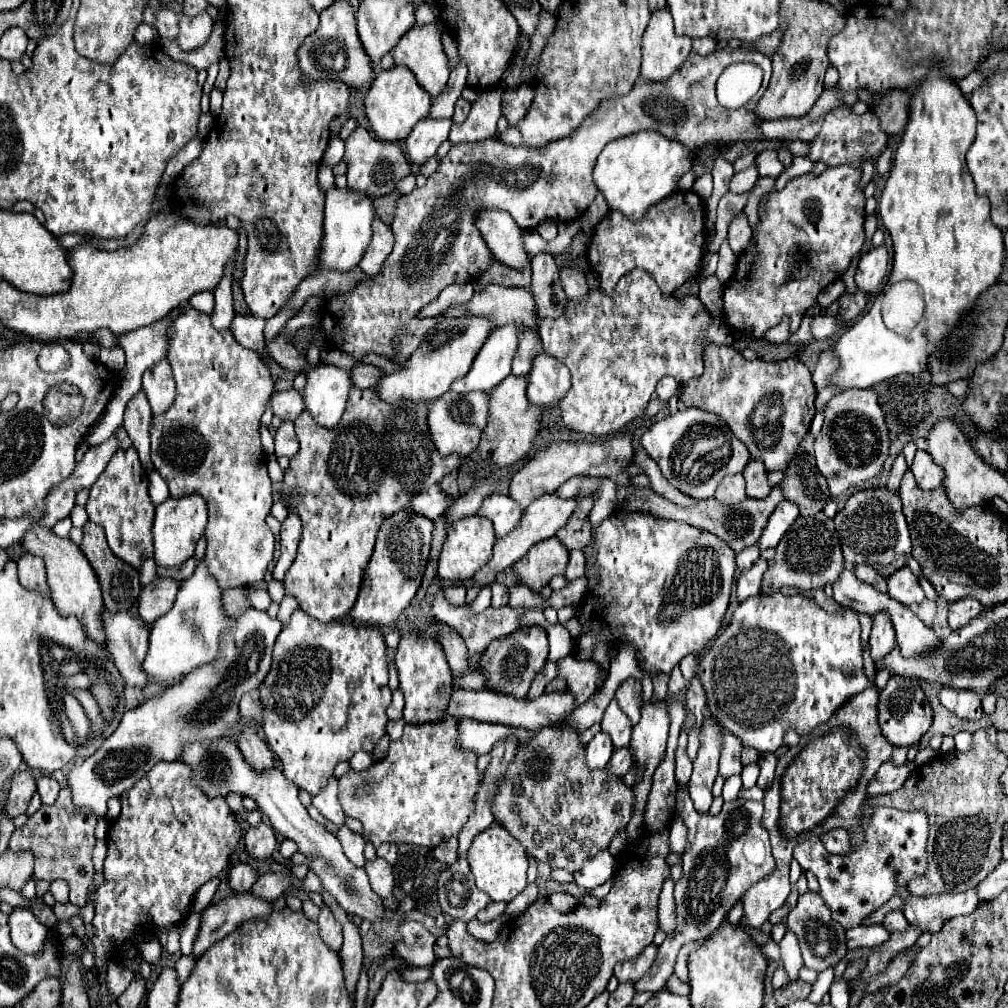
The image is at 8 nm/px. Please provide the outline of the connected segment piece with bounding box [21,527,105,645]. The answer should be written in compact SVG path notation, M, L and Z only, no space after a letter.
M31 527L27 531L27 535L21 539L21 549L25 553L41 557L45 561L47 579L49 579L49 587L51 587L51 599L53 599L55 607L63 615L75 615L77 619L81 619L87 635L91 635L91 639L95 639L97 643L105 645L103 621L99 617L99 613L103 609L101 587L99 587L99 581L97 581L87 557L83 555L83 551L71 539L61 539L51 529L45 529L45 527Z

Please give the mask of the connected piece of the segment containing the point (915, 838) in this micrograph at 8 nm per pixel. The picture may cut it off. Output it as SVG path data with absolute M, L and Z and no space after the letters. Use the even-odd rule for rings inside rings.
M877 807L875 815L865 821L861 817L861 825L865 831L865 845L855 847L851 855L827 855L819 837L809 837L801 841L793 857L799 861L803 871L813 871L821 885L821 895L829 905L833 919L841 923L845 929L851 929L865 921L873 911L877 911L883 903L887 903L895 893L899 883L909 883L915 873L925 871L925 847L929 835L927 815L923 811L903 813L899 809ZM899 873L899 877L895 875Z

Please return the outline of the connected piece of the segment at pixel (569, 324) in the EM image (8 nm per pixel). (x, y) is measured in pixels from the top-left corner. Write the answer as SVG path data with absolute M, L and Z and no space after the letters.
M633 269L619 283L613 295L601 289L591 291L581 303L569 301L565 315L559 317L559 325L543 325L539 329L543 349L553 353L571 371L571 391L559 401L563 423L579 433L589 435L613 435L623 431L631 421L645 413L645 407L655 391L661 377L669 375L679 385L703 373L703 347L705 331L711 325L711 313L699 301L699 297L689 295L683 299L663 297L655 279L647 275L645 269Z

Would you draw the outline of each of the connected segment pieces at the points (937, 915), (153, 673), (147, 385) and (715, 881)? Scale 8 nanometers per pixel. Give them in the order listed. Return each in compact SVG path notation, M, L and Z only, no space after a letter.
M903 887L897 895L903 899L903 913L907 921L921 923L925 931L933 931L933 933L937 933L943 927L945 917L971 913L979 905L975 889L959 893L959 895L917 897Z
M205 561L197 565L191 579L181 583L173 607L153 623L149 635L149 651L141 663L141 669L153 683L167 685L171 681L179 681L217 657L221 631L231 625L231 617L223 609L221 593L223 591L219 589L215 577L209 573Z
M161 359L153 367L149 367L143 375L143 391L149 399L153 415L161 415L171 409L175 401L175 379L167 359Z
M681 791L677 793L675 803L677 815L689 827L689 843L683 853L683 877L675 883L675 903L677 903L677 931L673 937L667 937L659 951L657 959L643 975L643 979L635 981L633 987L637 993L641 991L661 991L673 973L675 959L679 949L687 941L699 941L711 935L719 921L723 921L729 909L745 895L751 883L763 879L763 875L773 871L773 855L771 843L767 839L767 831L761 827L763 803L761 801L747 801L747 799L733 799L725 801L721 813L717 815L699 815L689 797Z

